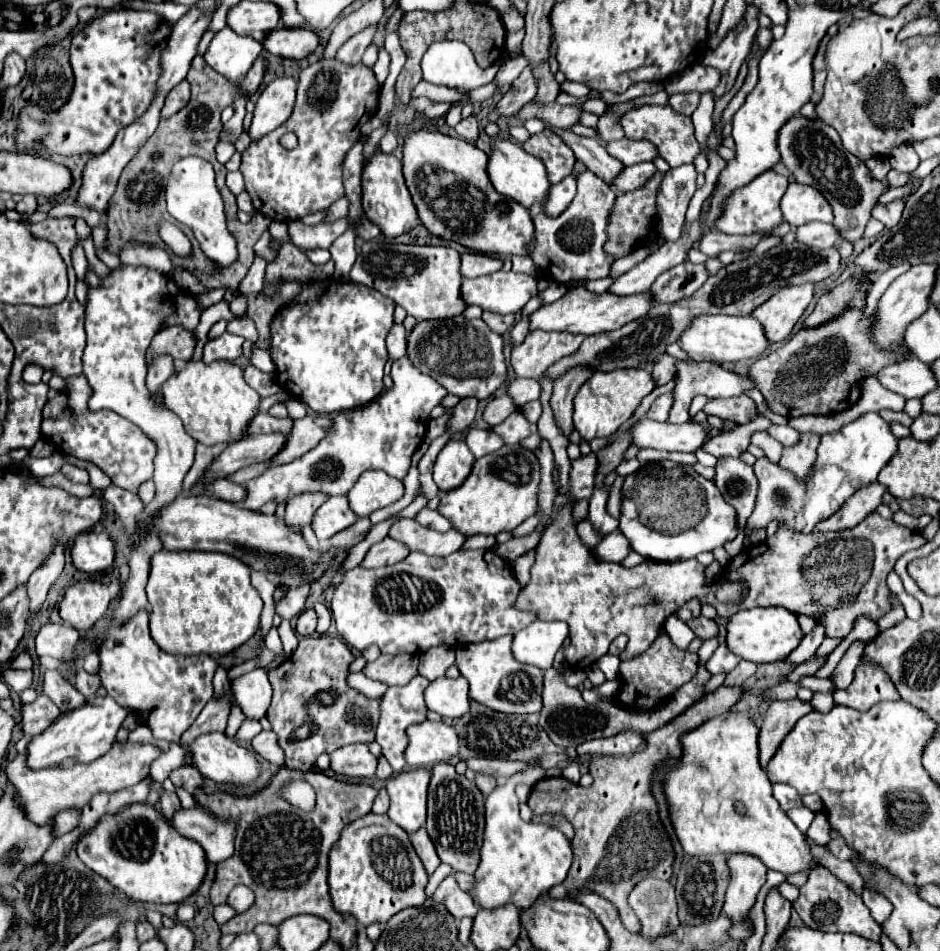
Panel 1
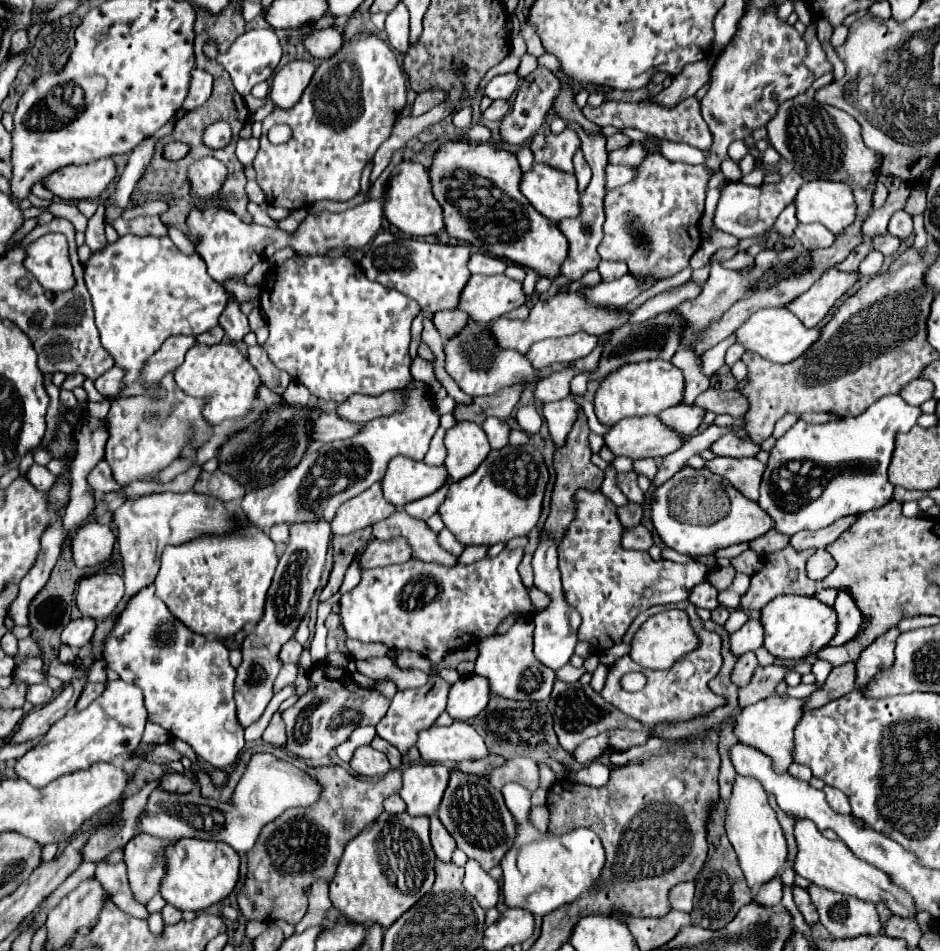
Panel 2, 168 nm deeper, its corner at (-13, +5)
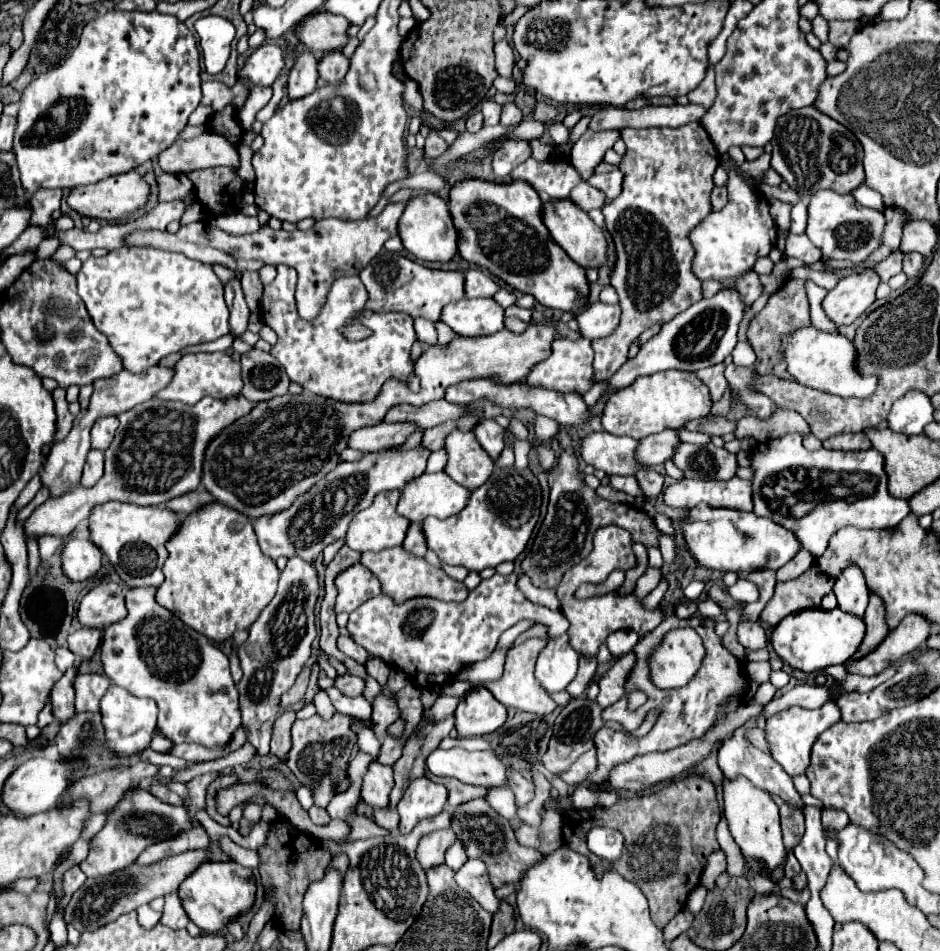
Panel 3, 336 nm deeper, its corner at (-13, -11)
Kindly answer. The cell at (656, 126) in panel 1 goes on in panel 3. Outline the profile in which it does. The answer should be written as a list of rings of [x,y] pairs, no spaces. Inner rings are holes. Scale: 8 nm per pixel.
[[[692,122],[680,128],[626,128],[622,132],[622,140],[626,144],[626,154],[620,162],[620,172],[624,174],[622,194],[608,202],[602,212],[606,218],[606,228],[612,234],[616,244],[618,262],[612,272],[612,286],[620,296],[622,320],[614,334],[604,340],[594,340],[592,348],[596,352],[594,358],[594,380],[610,378],[624,362],[630,344],[654,324],[666,324],[682,310],[690,308],[694,302],[702,300],[700,280],[690,270],[690,262],[694,256],[694,248],[690,244],[688,232],[712,210],[710,206],[710,190],[714,188],[712,174],[720,164],[720,156],[702,128],[700,122]]]

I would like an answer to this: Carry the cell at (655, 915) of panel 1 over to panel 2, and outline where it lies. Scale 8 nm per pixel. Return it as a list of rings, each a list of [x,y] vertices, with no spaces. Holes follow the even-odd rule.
[[[680,882],[672,888],[672,892],[668,896],[670,908],[690,912],[692,910],[692,898],[694,898],[694,882]]]

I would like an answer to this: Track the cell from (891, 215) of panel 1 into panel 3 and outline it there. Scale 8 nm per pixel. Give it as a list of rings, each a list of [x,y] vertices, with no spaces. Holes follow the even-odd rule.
[[[916,252],[906,254],[906,258],[904,258],[904,274],[910,280],[914,280],[914,278],[920,278],[922,272],[924,272],[924,258],[920,254],[916,254]]]

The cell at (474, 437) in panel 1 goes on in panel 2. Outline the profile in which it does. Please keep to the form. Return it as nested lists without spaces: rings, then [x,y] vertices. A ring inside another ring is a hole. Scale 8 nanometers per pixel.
[[[486,418],[484,424],[482,424],[484,432],[488,434],[488,442],[490,442],[490,448],[504,448],[508,444],[508,436],[510,436],[510,426],[508,422],[502,422],[498,418]]]

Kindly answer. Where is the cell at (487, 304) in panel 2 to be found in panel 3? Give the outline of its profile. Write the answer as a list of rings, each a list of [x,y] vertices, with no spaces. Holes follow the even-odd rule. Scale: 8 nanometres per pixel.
[[[462,298],[442,310],[440,322],[448,324],[458,336],[474,338],[496,334],[504,328],[504,310],[492,298]]]

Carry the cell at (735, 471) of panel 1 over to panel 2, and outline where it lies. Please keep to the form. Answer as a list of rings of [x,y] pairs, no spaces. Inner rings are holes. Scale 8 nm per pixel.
[[[714,458],[706,466],[726,478],[734,488],[738,488],[748,500],[758,500],[758,488],[764,474],[764,464],[758,458]]]

